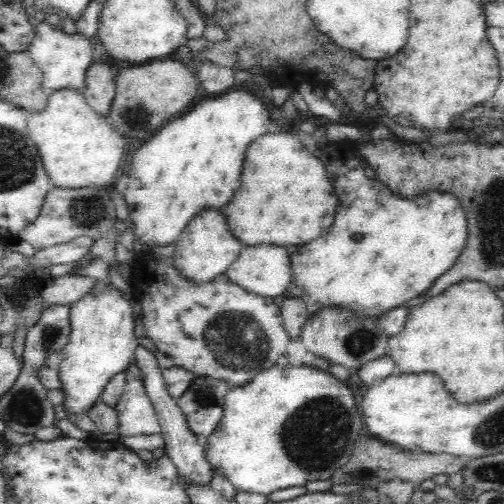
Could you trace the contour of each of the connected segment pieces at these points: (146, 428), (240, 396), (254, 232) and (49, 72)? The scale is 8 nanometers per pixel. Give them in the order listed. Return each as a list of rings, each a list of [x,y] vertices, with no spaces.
[[[135,359],[130,361],[123,372],[125,378],[124,394],[114,406],[120,417],[120,435],[158,434],[160,421],[154,403],[146,391],[145,370]]]
[[[286,361],[262,372],[252,382],[226,393],[223,415],[213,433],[204,439],[203,458],[210,468],[236,487],[238,493],[270,496],[310,481],[331,480],[356,452],[356,442],[364,436],[364,426],[352,391],[330,373],[313,368],[296,368]]]
[[[287,128],[276,134],[263,135],[248,146],[238,193],[230,205],[220,211],[228,232],[243,247],[252,248],[266,244],[291,251],[295,250],[296,246],[304,246],[318,240],[330,228],[336,200],[332,188],[328,186],[324,166],[316,156],[317,154],[308,151],[294,132]]]
[[[45,21],[35,28],[35,37],[31,42],[28,54],[43,73],[43,89],[47,93],[74,91],[81,94],[86,89],[87,74],[96,59],[92,55],[92,40],[84,40],[77,34],[64,34],[60,28],[52,28]]]

